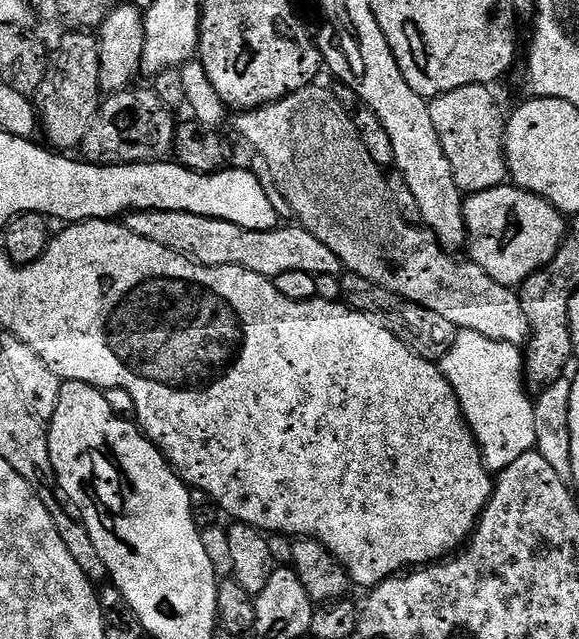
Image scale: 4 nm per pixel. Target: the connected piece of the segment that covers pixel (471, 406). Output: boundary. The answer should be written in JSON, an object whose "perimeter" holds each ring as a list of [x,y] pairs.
{"perimeter":[[[458,330],[455,345],[451,345],[451,353],[441,359],[439,366],[459,401],[467,425],[473,430],[473,437],[481,448],[481,459],[490,473],[507,469],[511,461],[519,461],[523,453],[536,448],[534,400],[528,395],[530,392],[527,390],[521,347],[511,345],[507,341],[491,341],[491,337],[483,337],[483,333]]]}

